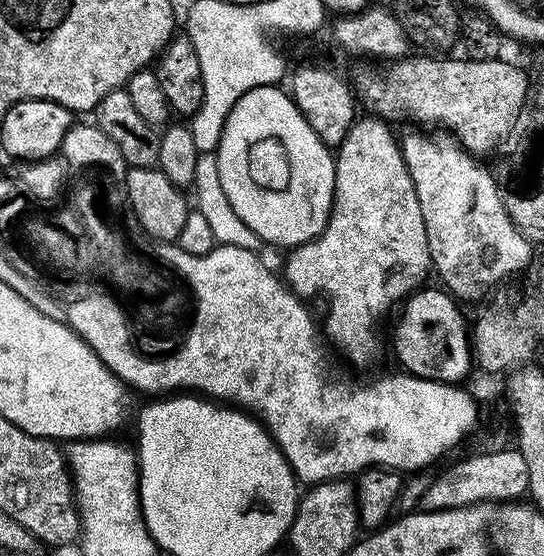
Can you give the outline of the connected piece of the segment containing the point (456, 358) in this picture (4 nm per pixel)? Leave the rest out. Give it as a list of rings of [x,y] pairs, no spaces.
[[[421,287],[415,290],[403,306],[404,318],[396,329],[396,337],[400,340],[400,361],[413,377],[435,378],[441,383],[456,383],[459,382],[459,377],[466,376],[468,368],[473,368],[474,365],[474,345],[470,340],[470,325],[469,322],[464,322],[464,317],[456,306],[457,298],[453,294],[443,288],[440,288],[441,290],[428,288]]]

